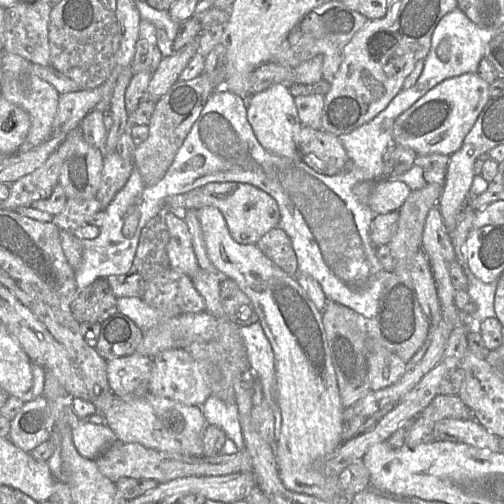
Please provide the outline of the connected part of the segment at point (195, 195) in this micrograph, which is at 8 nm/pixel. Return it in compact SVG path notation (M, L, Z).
M212 182L188 193L169 196L164 199L164 209L201 209L216 207L223 215L230 234L240 244L257 244L271 229L278 228L280 211L277 202L259 188L238 182Z

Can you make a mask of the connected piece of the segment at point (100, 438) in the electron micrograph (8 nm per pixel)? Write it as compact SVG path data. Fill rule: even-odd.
M73 409L68 411L72 427L73 442L79 454L87 459L96 460L118 438L105 424L93 424L79 418Z

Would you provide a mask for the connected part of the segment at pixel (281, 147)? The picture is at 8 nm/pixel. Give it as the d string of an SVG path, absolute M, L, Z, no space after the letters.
M282 83L274 84L247 99L247 119L265 150L282 157L299 158L296 136L302 123L288 86Z

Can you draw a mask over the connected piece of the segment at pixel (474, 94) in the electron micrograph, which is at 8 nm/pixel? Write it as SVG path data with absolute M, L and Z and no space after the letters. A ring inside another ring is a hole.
M478 73L448 78L430 89L394 122L393 143L414 150L418 155L452 155L462 145L477 117L490 100L489 84Z

